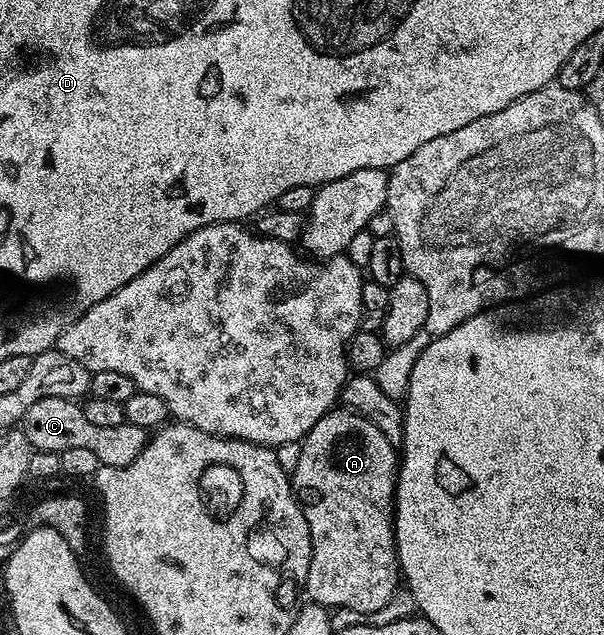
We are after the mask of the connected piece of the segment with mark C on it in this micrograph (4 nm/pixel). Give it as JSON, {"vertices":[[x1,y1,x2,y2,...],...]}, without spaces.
{"vertices":[[45,397,37,401,37,405,29,405,25,413,21,430,29,437,32,448,36,451,54,451,65,449,89,449,104,467,124,467,145,449,149,432,137,425,129,425,124,421,121,425,98,426,85,418,82,406,76,400,61,397]]}

